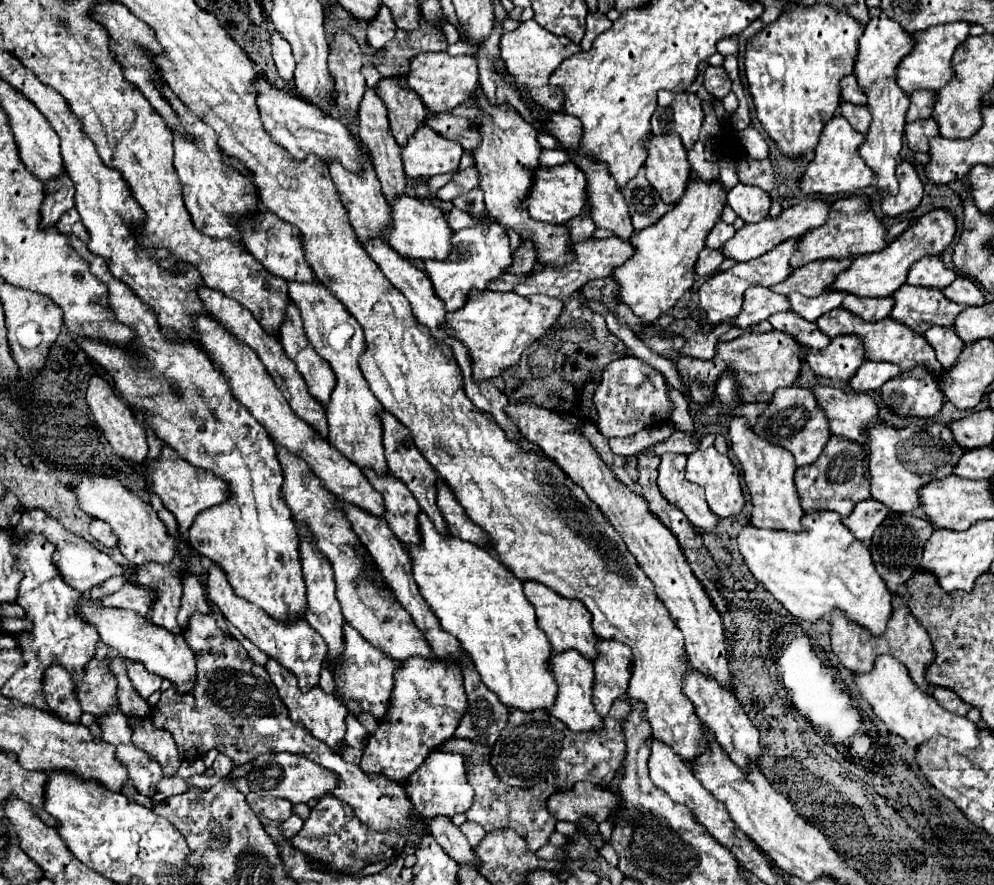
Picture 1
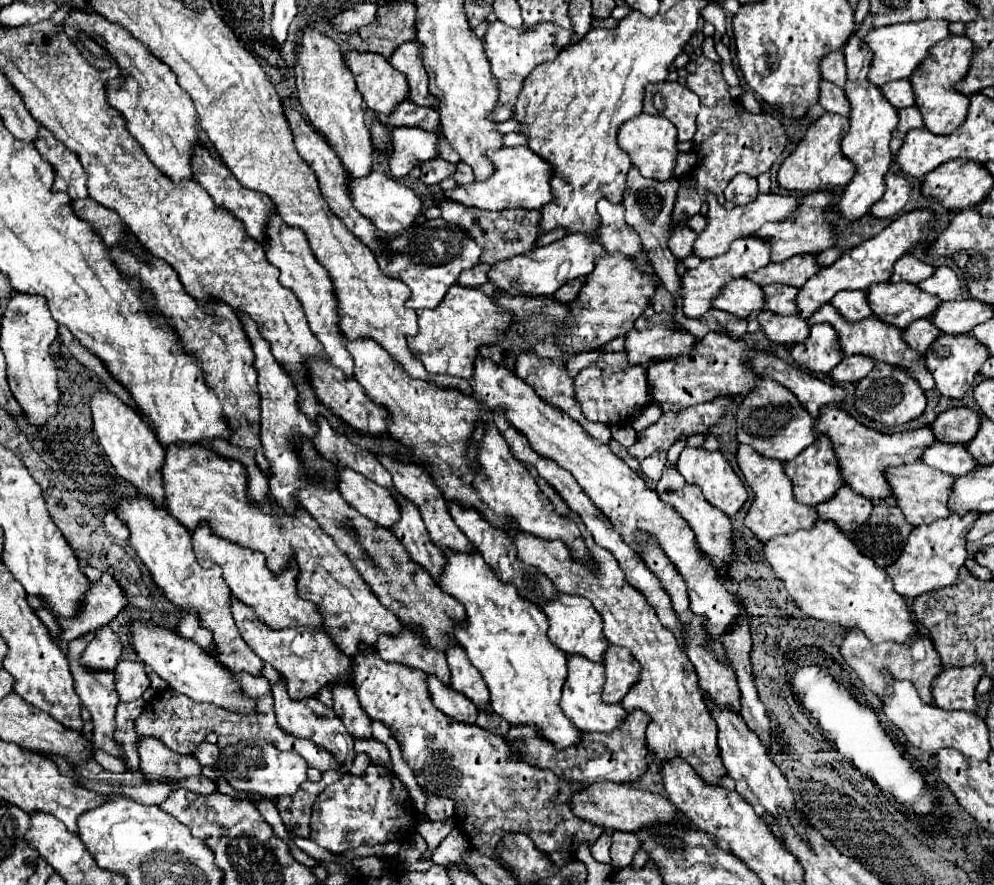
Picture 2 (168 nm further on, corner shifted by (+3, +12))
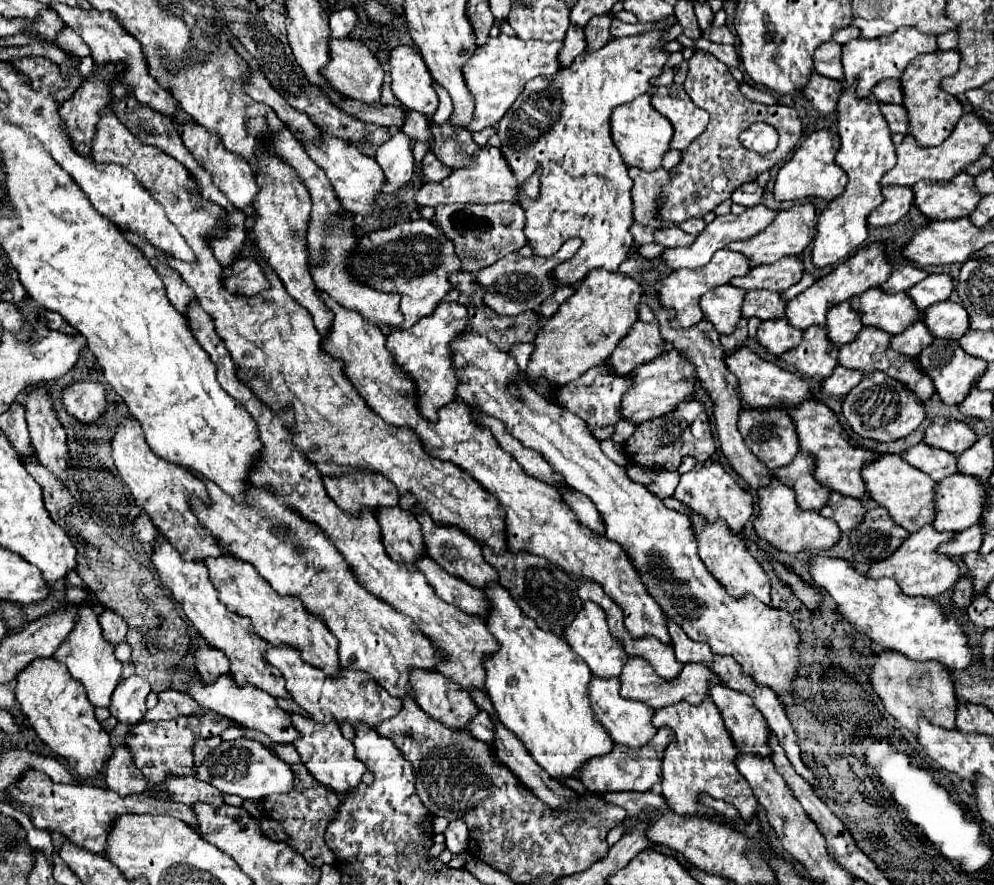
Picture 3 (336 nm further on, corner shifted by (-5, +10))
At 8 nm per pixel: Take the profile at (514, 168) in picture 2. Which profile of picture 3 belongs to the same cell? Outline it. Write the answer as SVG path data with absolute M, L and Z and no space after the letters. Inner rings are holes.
M485 146L477 152L475 164L469 168L459 168L453 170L449 178L441 180L441 182L425 182L421 186L421 190L415 196L415 202L419 206L437 206L437 204L495 204L495 202L519 202L519 196L525 194L527 198L539 198L539 190L541 190L541 168L537 166L537 170L517 186L517 178L507 162L507 158L503 156L503 152L499 148L493 146Z

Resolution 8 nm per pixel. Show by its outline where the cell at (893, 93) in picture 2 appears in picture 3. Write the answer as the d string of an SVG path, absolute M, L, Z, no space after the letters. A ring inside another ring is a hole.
M879 82L873 88L873 96L883 104L901 104L903 102L903 88L901 82Z

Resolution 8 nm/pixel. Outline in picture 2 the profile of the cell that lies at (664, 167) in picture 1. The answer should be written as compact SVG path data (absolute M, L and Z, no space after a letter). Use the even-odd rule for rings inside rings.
M641 112L633 120L625 122L617 132L617 144L631 158L631 164L639 168L641 176L653 180L669 180L673 176L675 158L677 158L677 128L661 116L649 116Z

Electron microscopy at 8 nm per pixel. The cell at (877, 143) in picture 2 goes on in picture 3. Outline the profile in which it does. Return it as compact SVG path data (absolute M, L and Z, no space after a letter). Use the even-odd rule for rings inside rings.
M857 82L845 86L837 112L839 112L839 136L841 148L837 152L837 164L847 172L849 182L841 196L837 196L819 216L817 234L813 242L813 264L827 266L843 260L851 250L859 248L867 238L867 218L885 200L881 194L881 178L897 162L895 146L891 142L889 122L881 114L875 98L861 98L855 92Z

